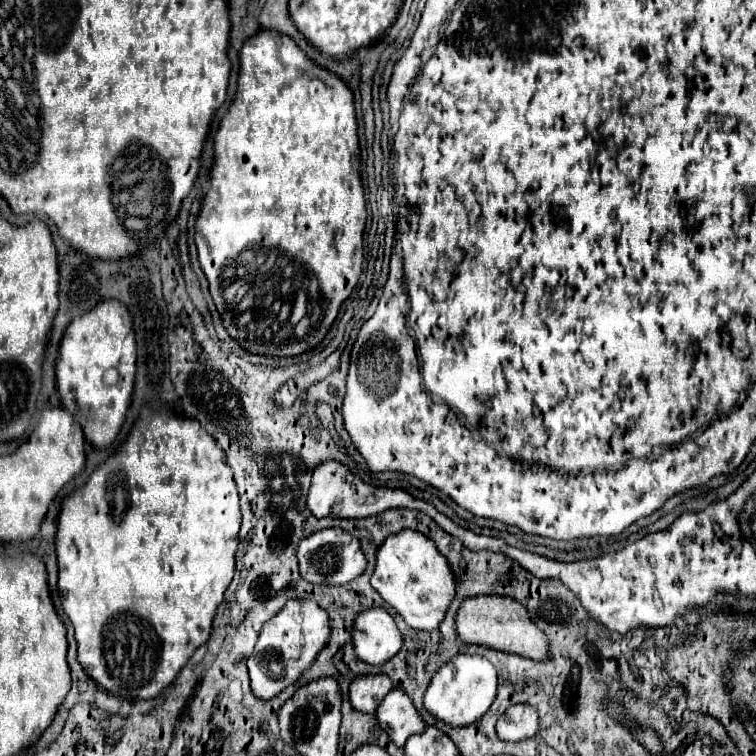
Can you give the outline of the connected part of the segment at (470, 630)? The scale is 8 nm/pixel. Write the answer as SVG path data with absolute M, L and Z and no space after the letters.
M475 596L475 598L463 600L457 610L455 632L463 644L479 644L479 646L487 646L493 650L519 654L531 660L543 660L547 656L545 634L531 622L527 610L511 598Z

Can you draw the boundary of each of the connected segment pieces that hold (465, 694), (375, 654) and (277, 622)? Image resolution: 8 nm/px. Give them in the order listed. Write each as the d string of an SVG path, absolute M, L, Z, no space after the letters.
M457 654L433 674L423 704L433 718L449 726L467 726L487 712L487 708L495 698L495 690L497 690L497 674L489 660L477 654L475 656Z
M369 608L355 616L351 648L367 664L383 664L401 648L401 634L383 608Z
M289 600L275 616L271 616L257 638L255 650L247 660L251 690L257 698L269 700L289 684L295 684L301 672L305 672L317 652L327 644L329 638L329 618L315 600Z

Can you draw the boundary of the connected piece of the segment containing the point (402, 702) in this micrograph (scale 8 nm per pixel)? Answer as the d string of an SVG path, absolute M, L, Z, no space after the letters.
M393 688L387 698L379 704L379 710L375 712L375 718L387 734L391 734L391 740L401 748L409 736L419 734L425 730L425 722L417 714L411 698L399 688Z

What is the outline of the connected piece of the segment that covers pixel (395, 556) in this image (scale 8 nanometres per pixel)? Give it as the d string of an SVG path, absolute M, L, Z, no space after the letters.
M405 528L397 534L387 536L387 542L375 552L375 570L371 586L381 598L397 610L407 626L417 630L433 630L445 616L447 606L455 594L455 576L445 560L439 554L435 544L425 538L421 532Z

